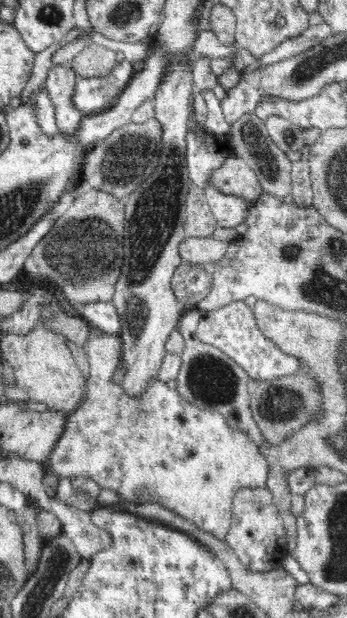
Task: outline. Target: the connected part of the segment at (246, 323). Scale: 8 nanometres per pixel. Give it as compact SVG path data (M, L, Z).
M244 300L233 301L214 311L205 312L199 321L197 335L202 342L218 348L234 360L250 379L272 380L307 368L303 360L282 352L282 345L278 341L271 342L262 334L256 323L254 309L248 307Z

